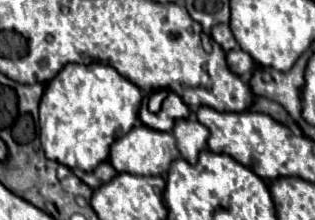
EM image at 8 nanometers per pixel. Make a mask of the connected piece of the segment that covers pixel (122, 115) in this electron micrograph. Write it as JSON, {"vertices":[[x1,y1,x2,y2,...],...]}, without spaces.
{"vertices":[[65,65,45,87,39,105,39,139,47,159,69,169,93,171,97,163,107,161,109,145,125,135,137,121,141,91,111,65]]}

